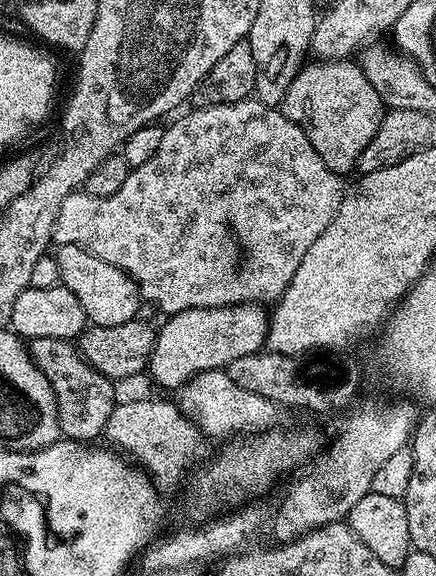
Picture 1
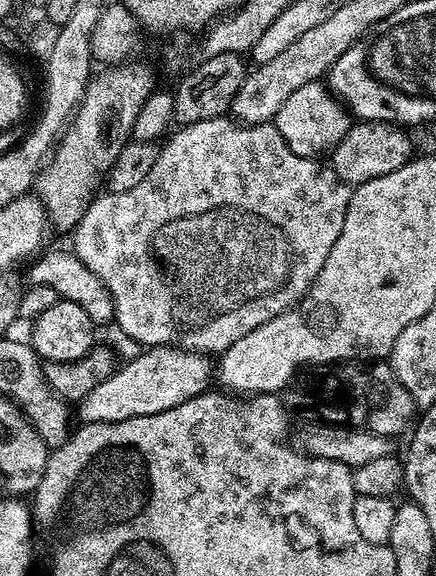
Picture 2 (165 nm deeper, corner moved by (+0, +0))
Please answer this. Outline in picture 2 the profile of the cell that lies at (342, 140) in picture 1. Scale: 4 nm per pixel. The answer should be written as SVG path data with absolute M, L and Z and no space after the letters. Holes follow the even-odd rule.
M317 82L294 90L294 94L282 102L274 123L278 134L286 138L286 146L290 146L294 154L320 158L323 152L324 155L330 154L336 149L354 120L347 107L323 83Z

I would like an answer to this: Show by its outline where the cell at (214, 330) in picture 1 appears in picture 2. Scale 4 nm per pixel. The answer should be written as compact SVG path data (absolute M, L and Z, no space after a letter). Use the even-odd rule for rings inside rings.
M165 346L163 348L145 347L139 356L121 363L110 378L98 382L86 398L79 401L80 420L85 424L94 422L122 422L126 418L142 418L146 414L162 414L162 410L171 410L173 406L182 406L182 402L190 402L198 394L209 391L208 379L214 376L214 360L203 352L192 352L188 348Z

